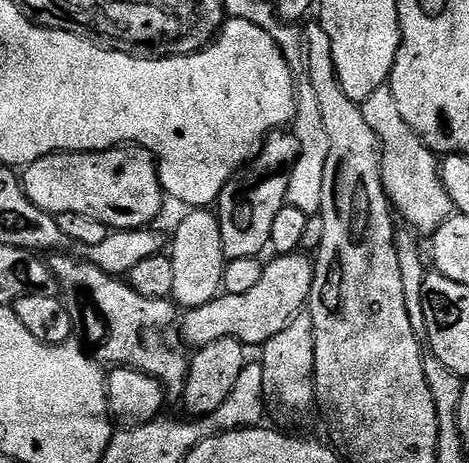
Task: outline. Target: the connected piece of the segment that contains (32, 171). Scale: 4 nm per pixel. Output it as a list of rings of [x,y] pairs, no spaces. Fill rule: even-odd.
[[[135,144],[113,150],[48,154],[23,167],[22,181],[26,196],[46,213],[78,212],[78,216],[90,216],[113,231],[151,227],[166,203],[154,156],[145,146]]]

